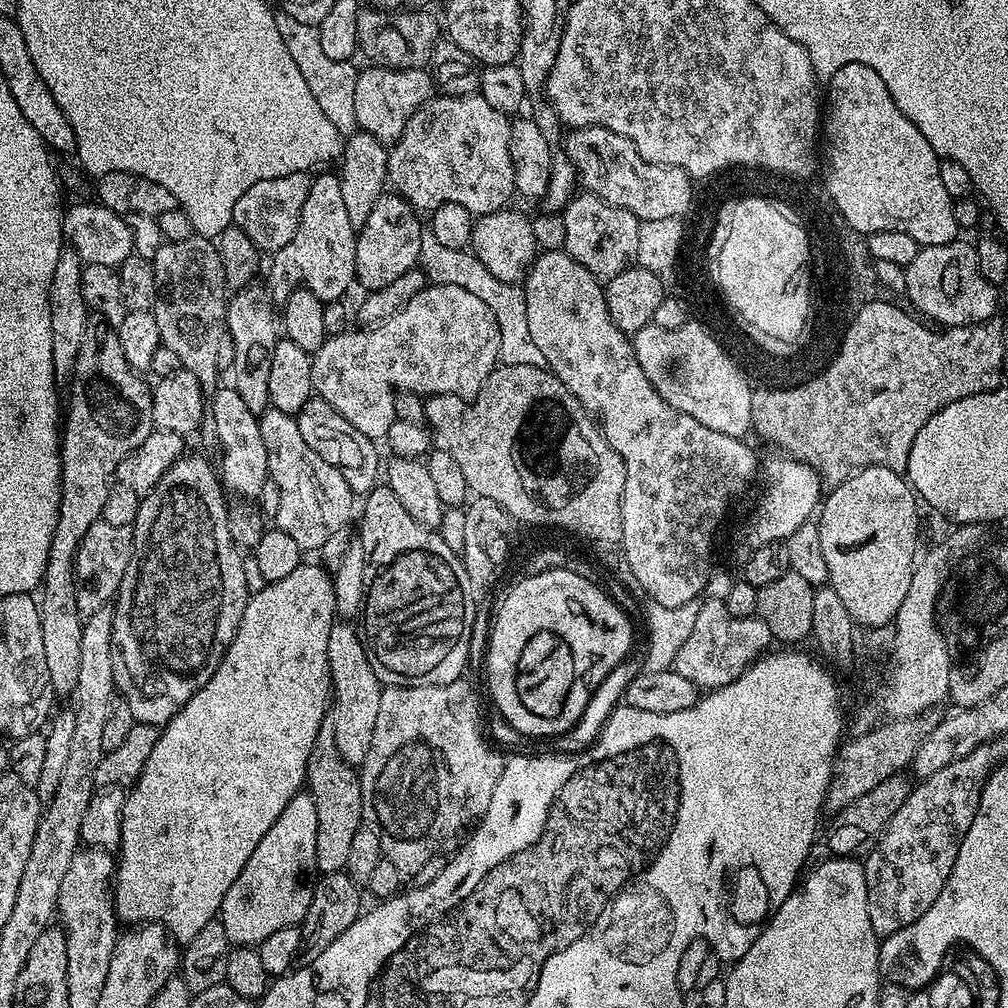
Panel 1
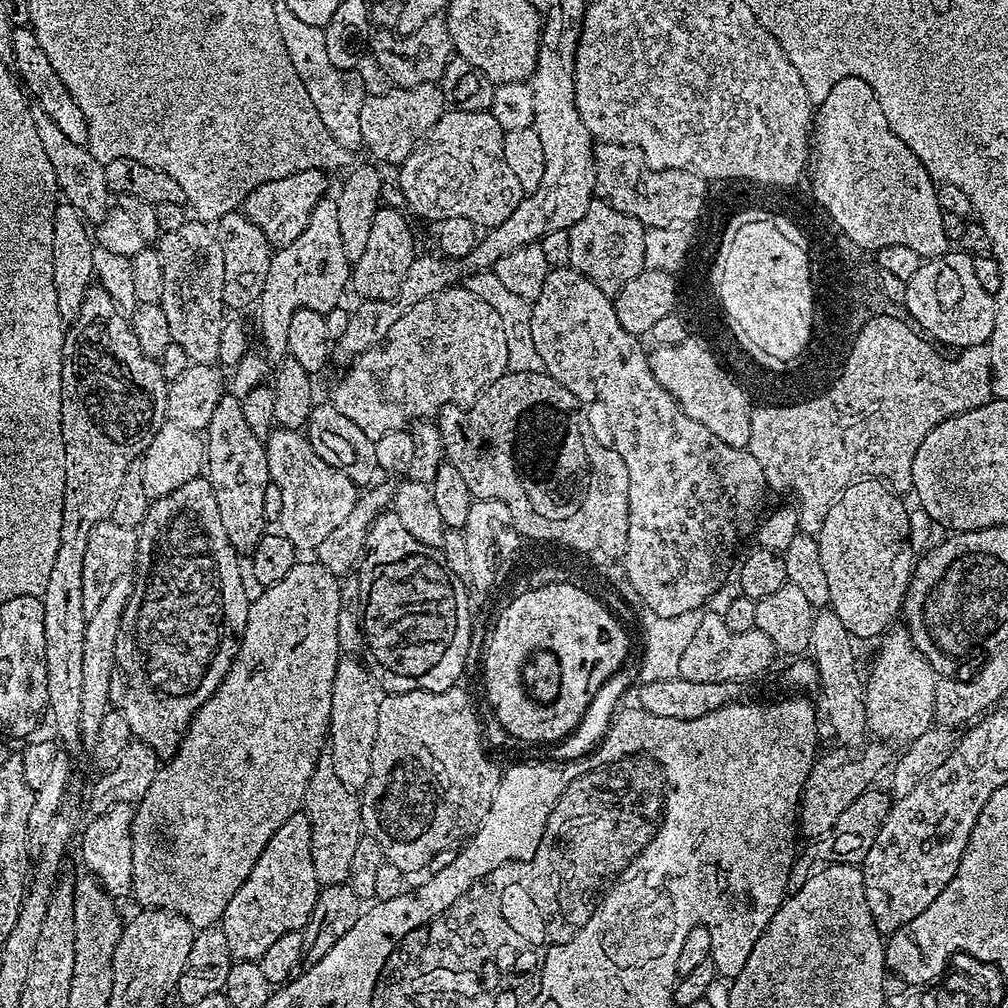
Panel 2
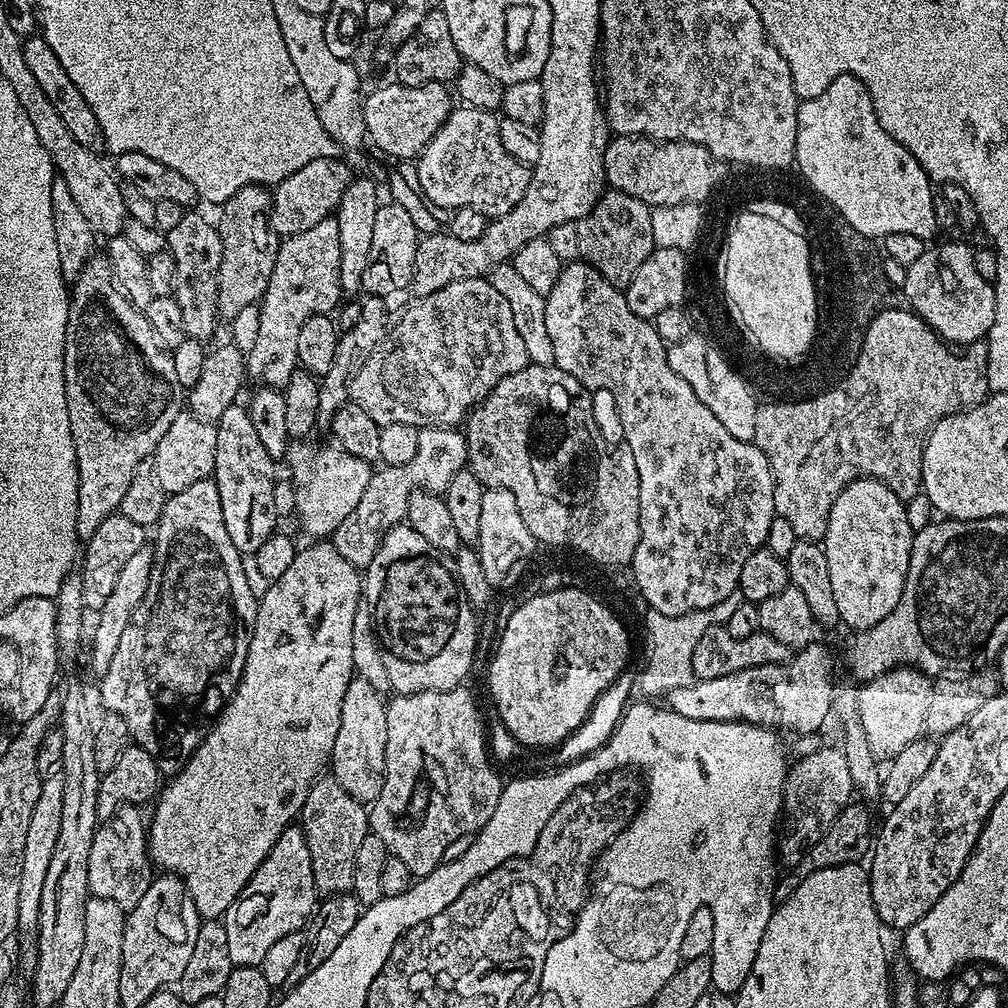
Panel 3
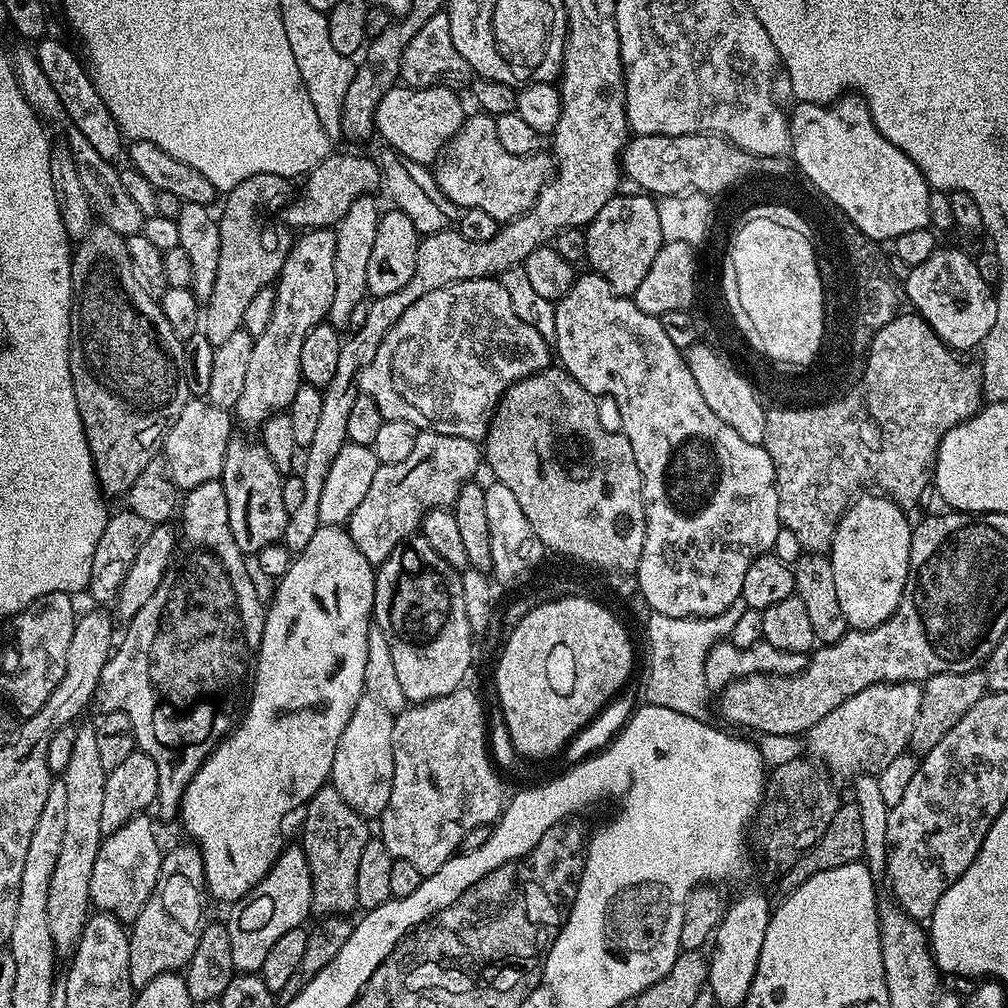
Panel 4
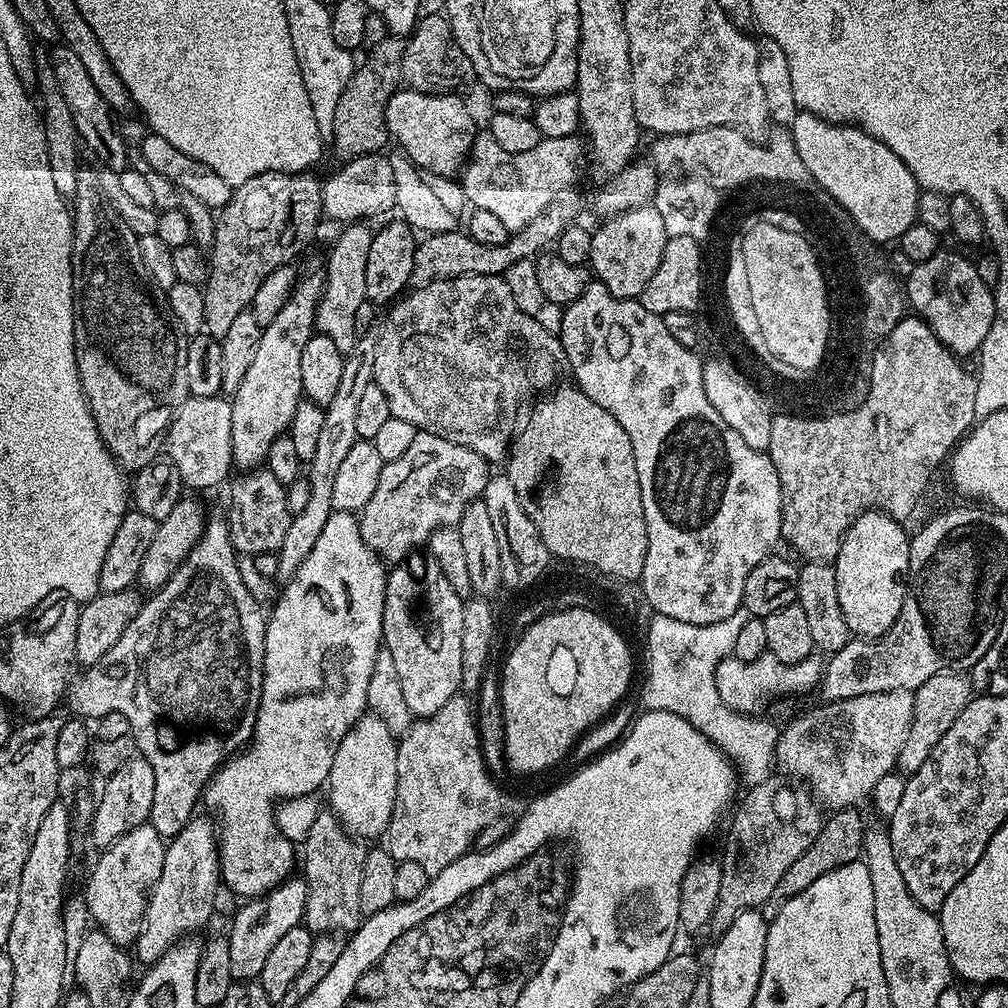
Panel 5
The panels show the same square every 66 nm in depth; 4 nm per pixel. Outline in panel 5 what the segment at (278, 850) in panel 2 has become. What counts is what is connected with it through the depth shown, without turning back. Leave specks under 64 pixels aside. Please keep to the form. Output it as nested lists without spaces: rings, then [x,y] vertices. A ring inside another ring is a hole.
[[[302,878],[293,879],[264,896],[241,904],[244,905],[237,910],[236,917],[232,920],[232,929],[227,929],[226,932],[230,946],[230,970],[232,979],[236,982],[260,977],[262,966],[266,966],[266,957],[270,950],[274,950],[274,942],[280,941],[286,930],[301,927],[306,906],[306,882]]]

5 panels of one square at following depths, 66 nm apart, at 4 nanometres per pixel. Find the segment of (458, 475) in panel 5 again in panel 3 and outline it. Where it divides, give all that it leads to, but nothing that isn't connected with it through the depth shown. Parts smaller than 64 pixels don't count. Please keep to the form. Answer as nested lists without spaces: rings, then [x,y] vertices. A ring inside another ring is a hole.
[[[422,428],[418,434],[418,451],[406,466],[384,466],[373,471],[370,486],[366,486],[358,506],[342,526],[338,526],[330,537],[330,543],[357,570],[367,569],[369,562],[380,549],[380,539],[395,524],[401,523],[408,515],[408,499],[412,492],[425,491],[442,494],[450,486],[454,474],[465,471],[468,463],[468,443],[464,441],[463,431],[450,428]]]

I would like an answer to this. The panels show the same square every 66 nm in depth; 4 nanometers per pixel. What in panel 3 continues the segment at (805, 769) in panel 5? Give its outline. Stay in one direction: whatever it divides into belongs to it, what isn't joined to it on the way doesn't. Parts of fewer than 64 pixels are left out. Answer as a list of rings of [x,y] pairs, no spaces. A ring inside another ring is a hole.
[[[915,666],[892,668],[886,674],[867,681],[860,692],[858,707],[866,739],[873,756],[891,758],[910,742],[921,739],[926,714],[930,710],[933,681]]]

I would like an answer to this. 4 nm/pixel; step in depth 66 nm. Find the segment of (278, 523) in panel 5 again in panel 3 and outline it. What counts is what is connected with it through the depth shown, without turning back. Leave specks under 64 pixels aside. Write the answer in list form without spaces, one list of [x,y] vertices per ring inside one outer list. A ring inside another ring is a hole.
[[[243,403],[230,405],[222,413],[222,418],[215,421],[215,426],[218,446],[214,454],[214,479],[218,486],[218,498],[222,498],[222,522],[226,522],[226,534],[230,534],[230,542],[234,542],[240,553],[256,553],[258,546],[262,546],[262,542],[266,542],[266,538],[270,538],[278,528],[274,506],[277,465],[270,458],[270,454],[266,454],[266,446],[262,446],[258,430],[254,430],[254,422],[250,422],[250,414]]]

